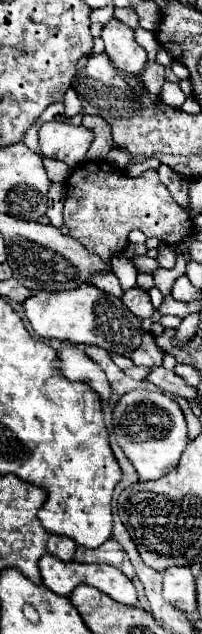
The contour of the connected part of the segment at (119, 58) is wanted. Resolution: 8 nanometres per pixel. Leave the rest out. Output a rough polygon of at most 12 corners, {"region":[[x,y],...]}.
{"region":[[112,18],[102,40],[112,66],[136,94],[146,52],[134,30]]}

